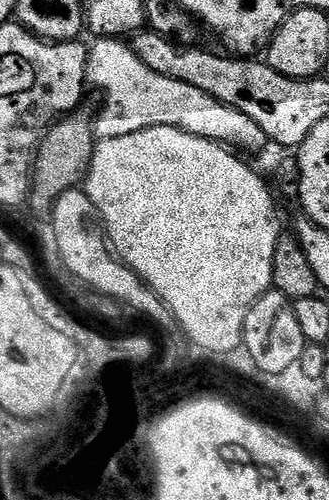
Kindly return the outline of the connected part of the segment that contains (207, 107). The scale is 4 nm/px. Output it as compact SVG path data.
M110 37L97 39L94 44L89 47L87 79L105 94L105 104L95 115L98 140L127 137L148 127L174 127L210 139L212 143L228 145L241 153L267 147L263 129L259 129L251 117L239 113L239 109L231 109L231 105L223 105L215 97L203 93L203 89L195 89L195 85L183 85L183 81L171 81L171 77L147 69L128 42Z

